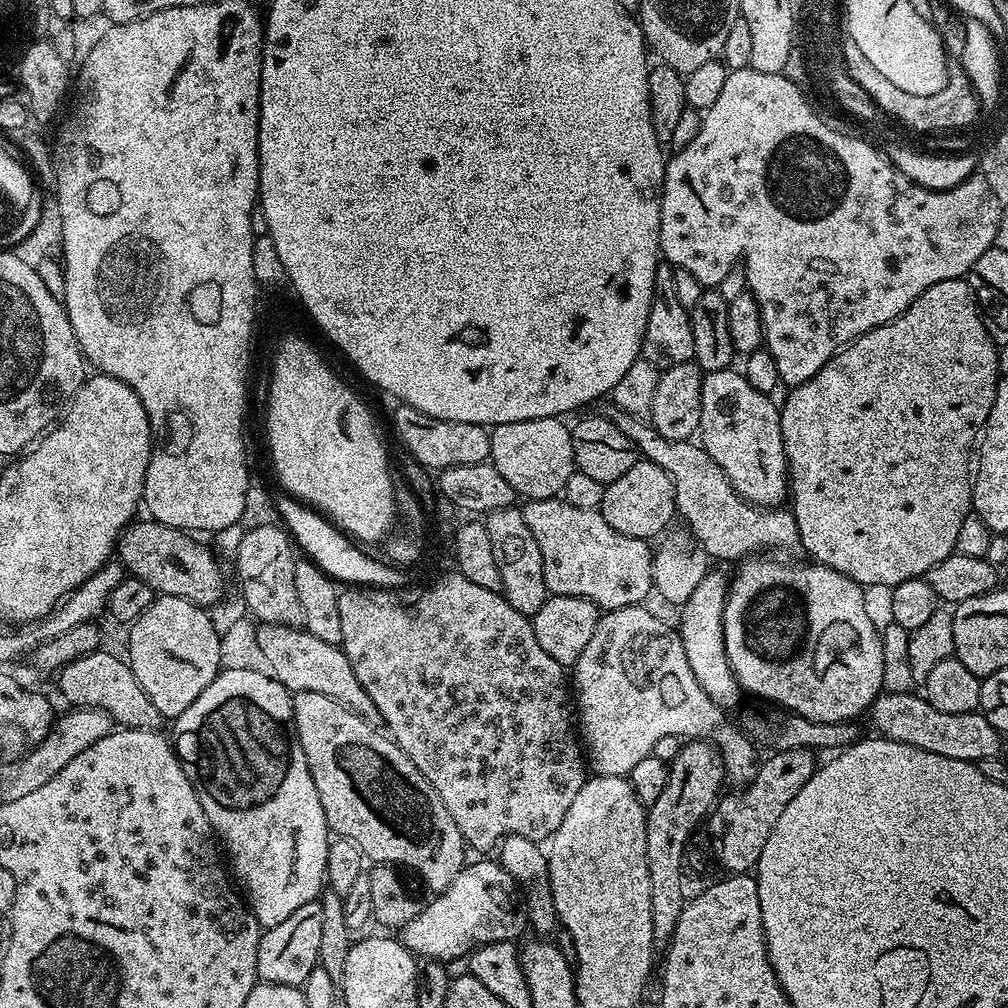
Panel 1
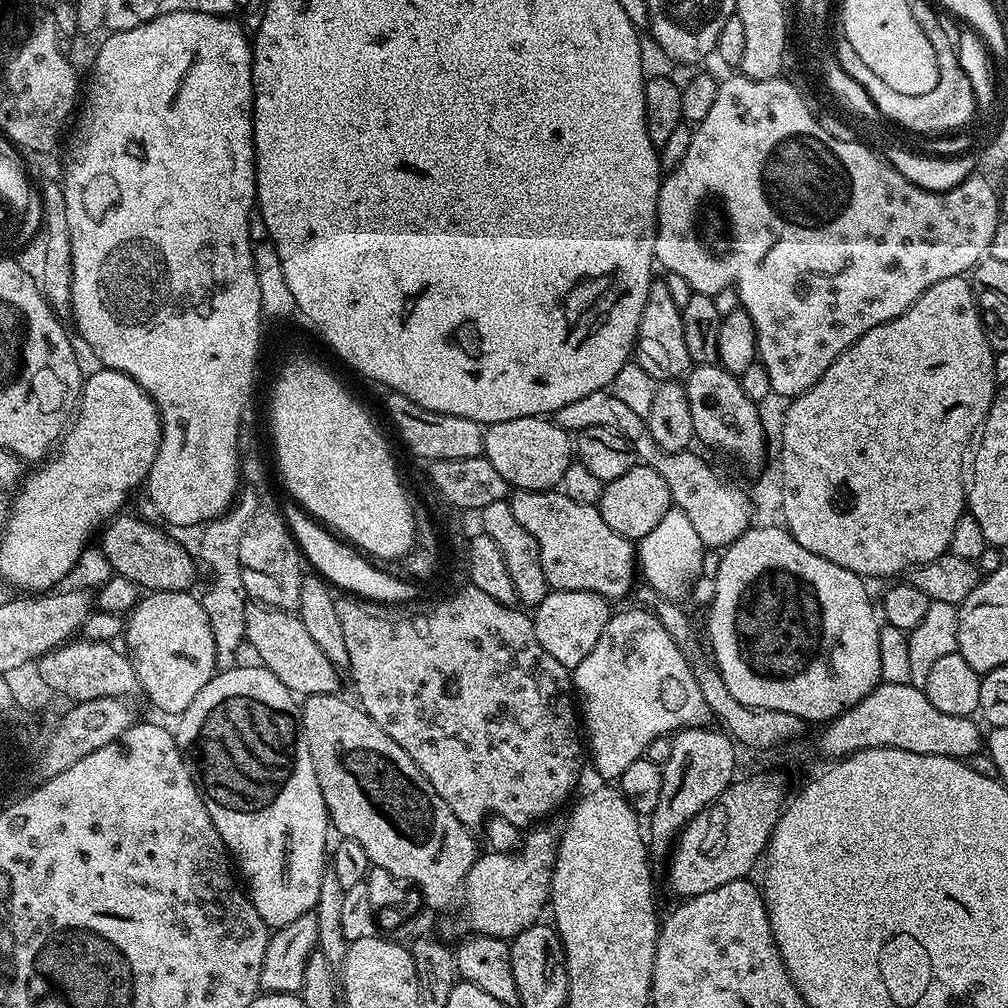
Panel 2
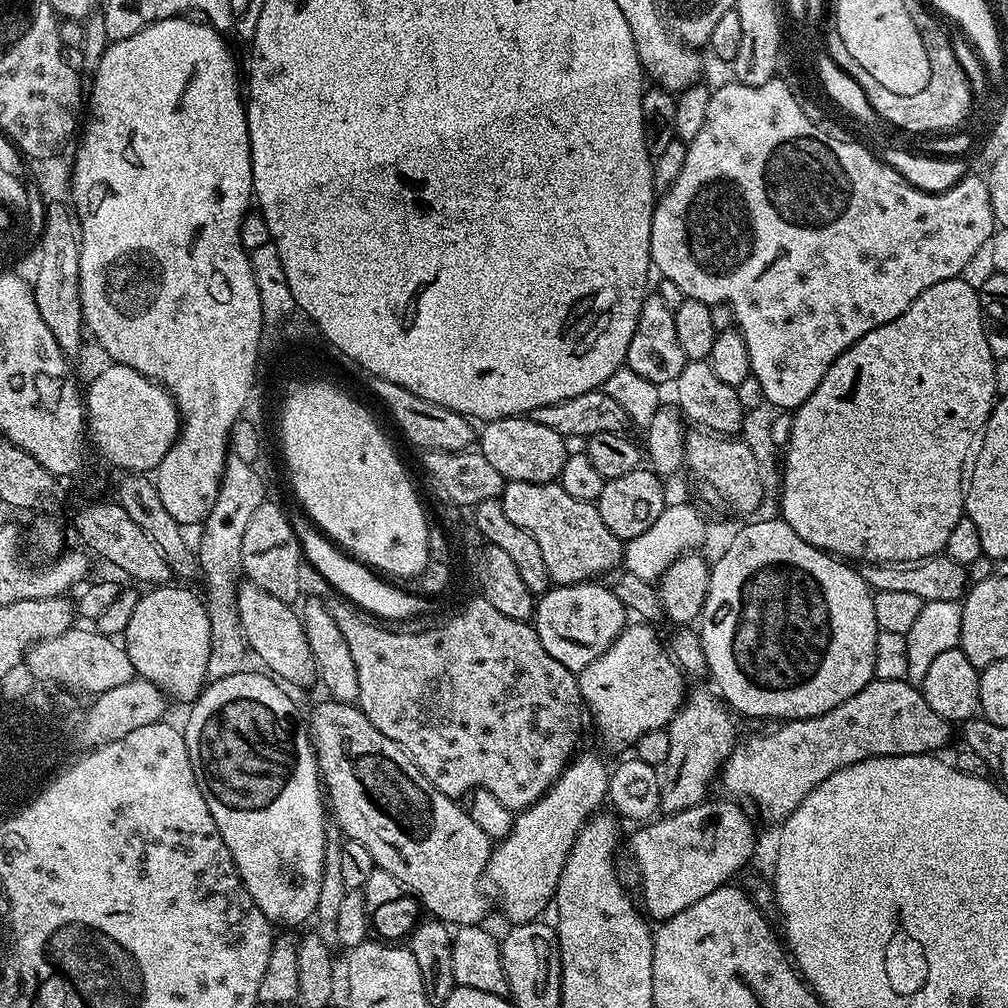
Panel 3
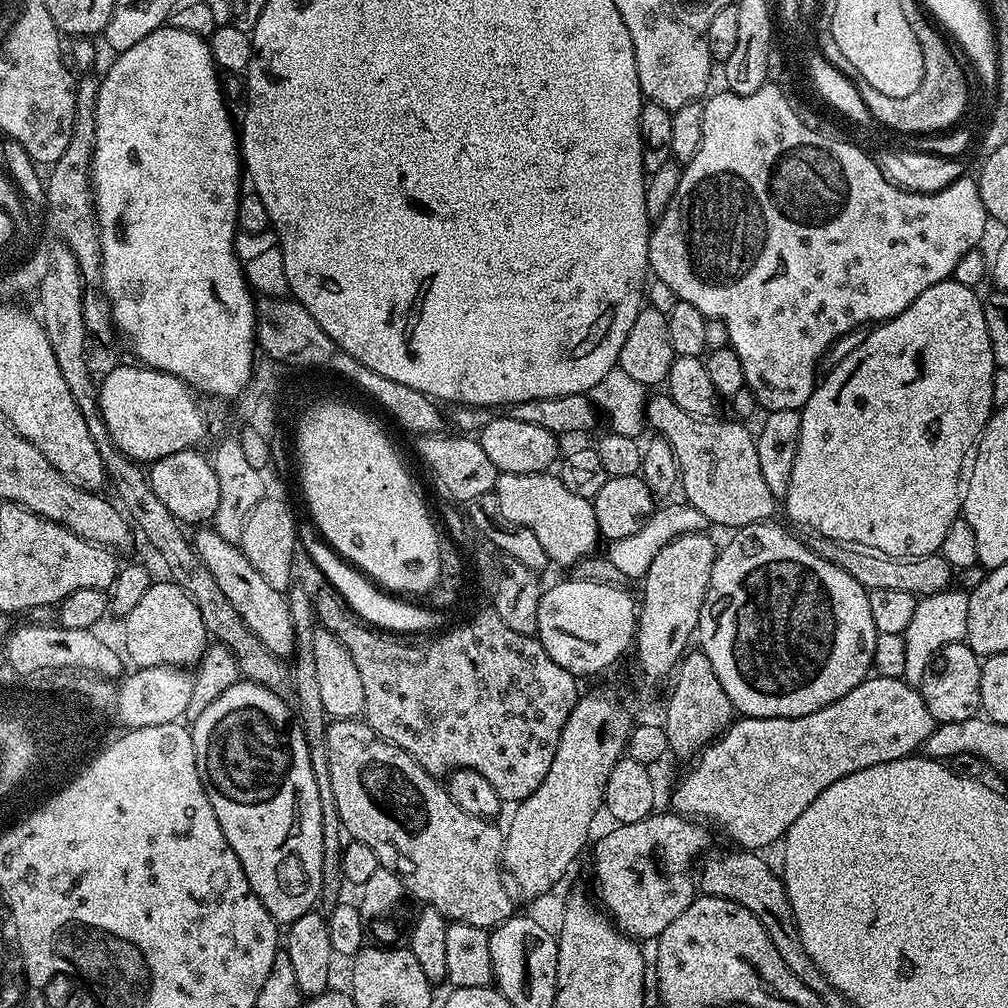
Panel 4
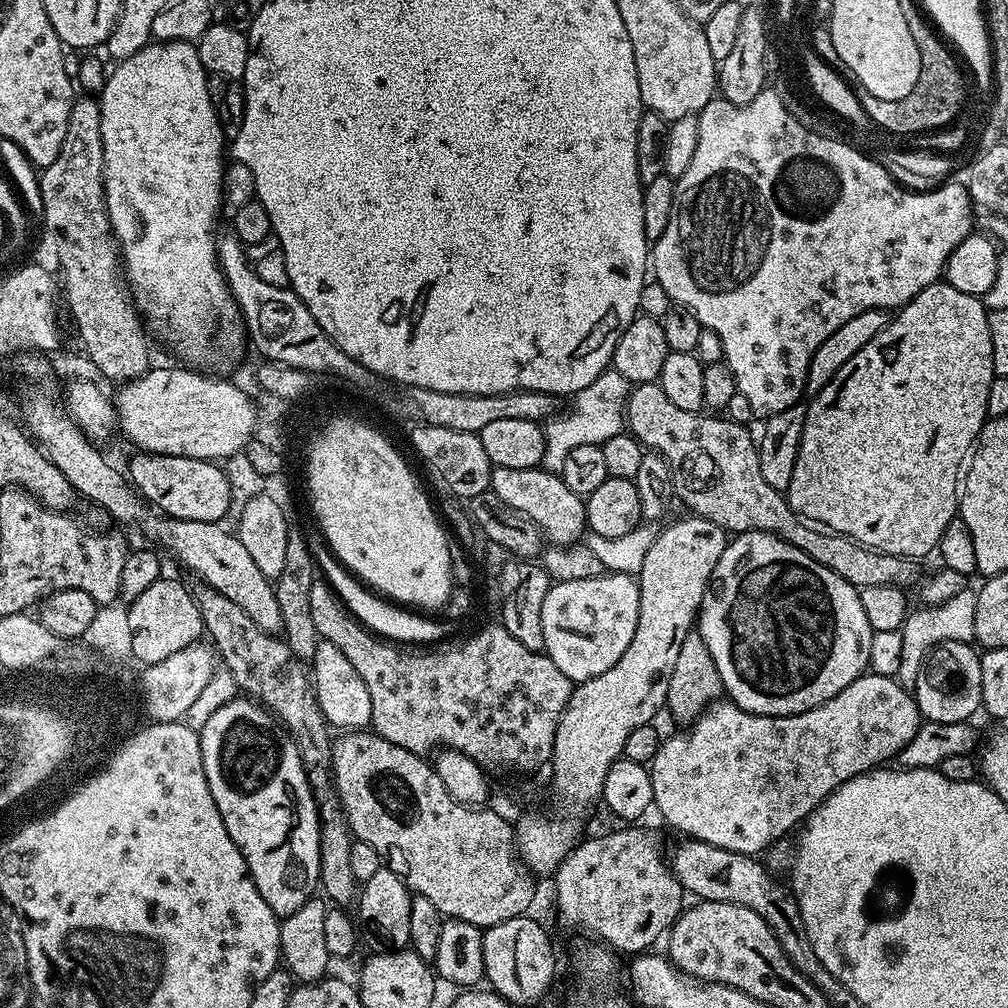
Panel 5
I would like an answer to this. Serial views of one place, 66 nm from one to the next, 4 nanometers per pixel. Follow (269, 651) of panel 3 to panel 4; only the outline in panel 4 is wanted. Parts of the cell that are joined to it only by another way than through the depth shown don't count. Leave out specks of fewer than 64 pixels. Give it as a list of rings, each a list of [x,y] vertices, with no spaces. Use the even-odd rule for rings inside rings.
[[[201,527],[197,532],[200,532],[196,538],[194,536],[197,555],[214,576],[218,589],[222,590],[241,615],[245,626],[261,640],[266,650],[279,658],[291,657],[295,650],[295,630],[287,595],[281,589],[275,588],[261,572],[254,570],[254,566],[250,566],[246,554],[239,546],[223,540],[211,527]]]

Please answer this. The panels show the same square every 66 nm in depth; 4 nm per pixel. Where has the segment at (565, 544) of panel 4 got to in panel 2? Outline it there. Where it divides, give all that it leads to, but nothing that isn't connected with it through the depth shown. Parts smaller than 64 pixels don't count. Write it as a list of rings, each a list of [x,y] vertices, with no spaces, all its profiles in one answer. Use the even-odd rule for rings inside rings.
[[[549,490],[546,492],[522,492],[517,491],[511,497],[510,507],[514,518],[518,522],[522,522],[522,526],[526,526],[526,530],[530,530],[530,534],[534,534],[534,538],[538,542],[538,550],[542,558],[542,574],[546,574],[546,582],[549,589],[565,592],[566,590],[578,590],[579,592],[596,592],[599,596],[605,598],[613,598],[612,596],[624,596],[633,591],[634,581],[632,582],[632,575],[635,577],[638,572],[638,552],[634,547],[633,541],[627,540],[622,534],[618,534],[614,530],[610,530],[610,526],[606,526],[606,522],[602,522],[602,514],[599,507],[594,504],[583,504],[582,502],[574,502],[570,498],[566,498],[563,492],[559,490]]]

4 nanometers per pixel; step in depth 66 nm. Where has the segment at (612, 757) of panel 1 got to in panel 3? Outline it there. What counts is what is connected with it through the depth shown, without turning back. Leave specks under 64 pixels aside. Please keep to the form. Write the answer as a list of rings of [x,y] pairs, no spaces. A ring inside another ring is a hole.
[[[634,622],[598,658],[577,673],[581,701],[594,714],[603,744],[612,750],[633,747],[642,734],[667,727],[687,696],[685,675],[662,646],[651,625]]]

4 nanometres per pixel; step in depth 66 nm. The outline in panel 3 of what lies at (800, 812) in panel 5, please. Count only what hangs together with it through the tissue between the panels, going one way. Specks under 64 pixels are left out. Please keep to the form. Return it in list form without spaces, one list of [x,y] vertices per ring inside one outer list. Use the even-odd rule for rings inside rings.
[[[907,679],[902,680],[877,680],[870,681],[865,688],[858,690],[858,694],[854,694],[854,698],[846,698],[846,702],[842,702],[842,706],[834,706],[834,710],[830,710],[821,716],[814,718],[806,718],[805,720],[790,720],[787,722],[777,723],[772,726],[769,732],[760,732],[757,736],[748,736],[739,741],[736,747],[728,756],[728,761],[724,763],[724,767],[718,777],[719,783],[724,783],[724,788],[729,797],[744,798],[740,796],[748,796],[747,803],[756,807],[755,815],[761,816],[764,820],[769,820],[773,826],[779,825],[785,818],[792,813],[794,809],[802,802],[802,798],[806,798],[808,789],[814,784],[826,782],[826,778],[830,778],[830,774],[834,774],[838,770],[842,770],[846,766],[850,766],[854,762],[862,762],[866,758],[874,758],[875,756],[922,756],[925,754],[936,754],[948,744],[948,739],[952,736],[953,725],[949,721],[943,720],[938,714],[934,714],[934,710],[930,710],[930,706],[926,702],[923,691],[915,684],[909,684]]]

